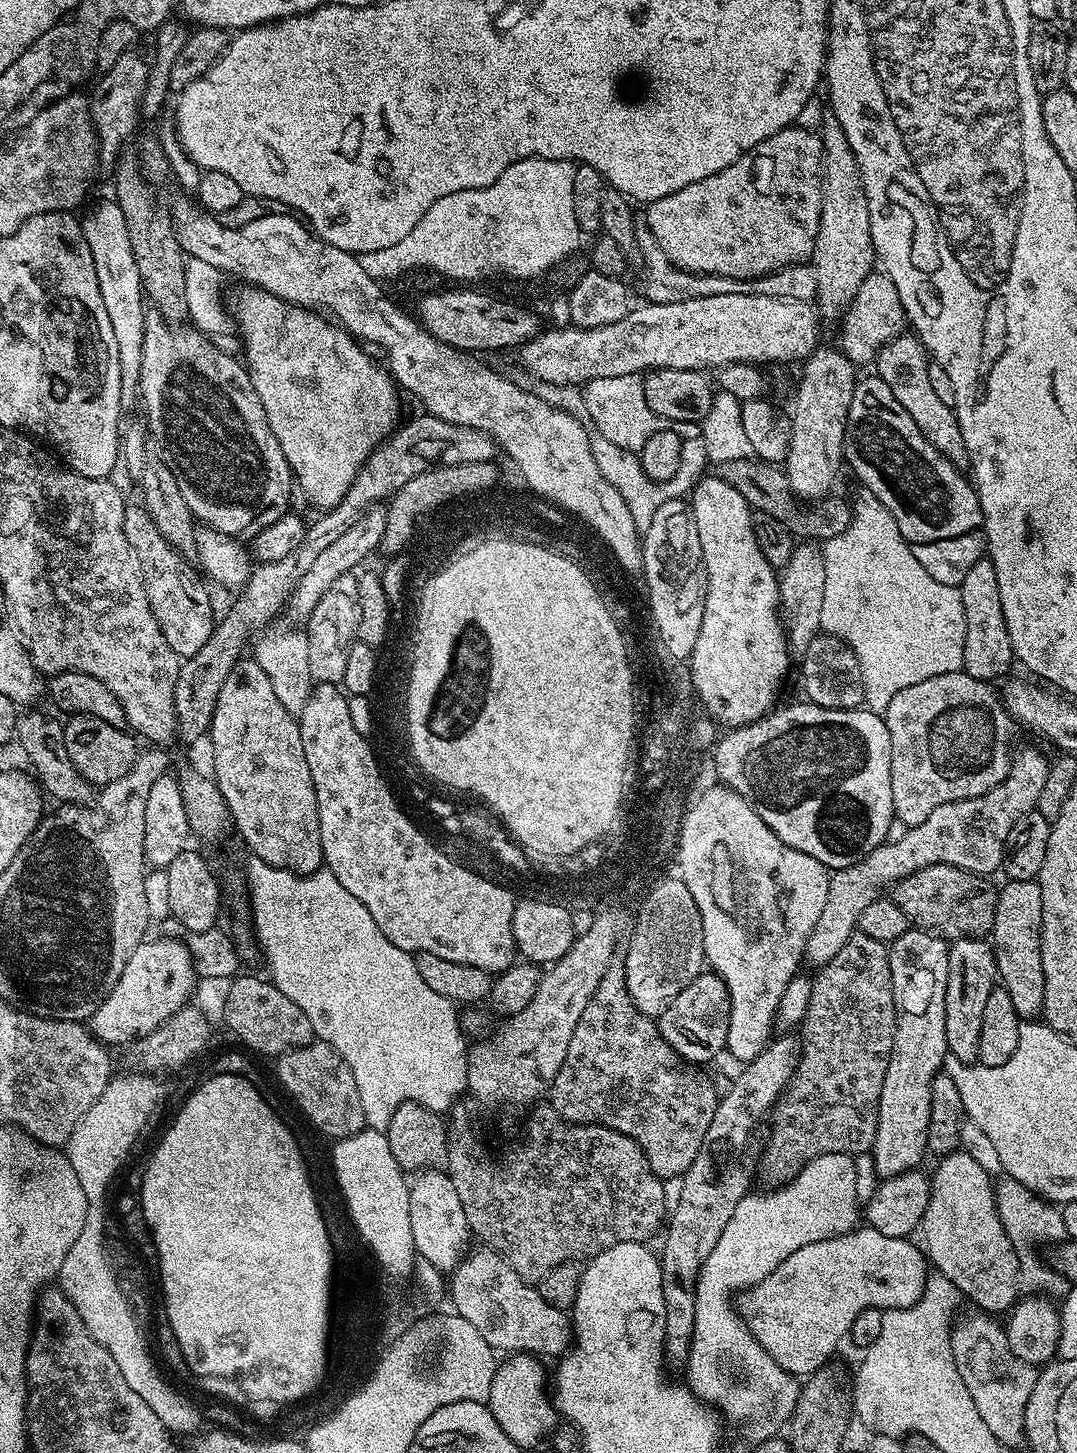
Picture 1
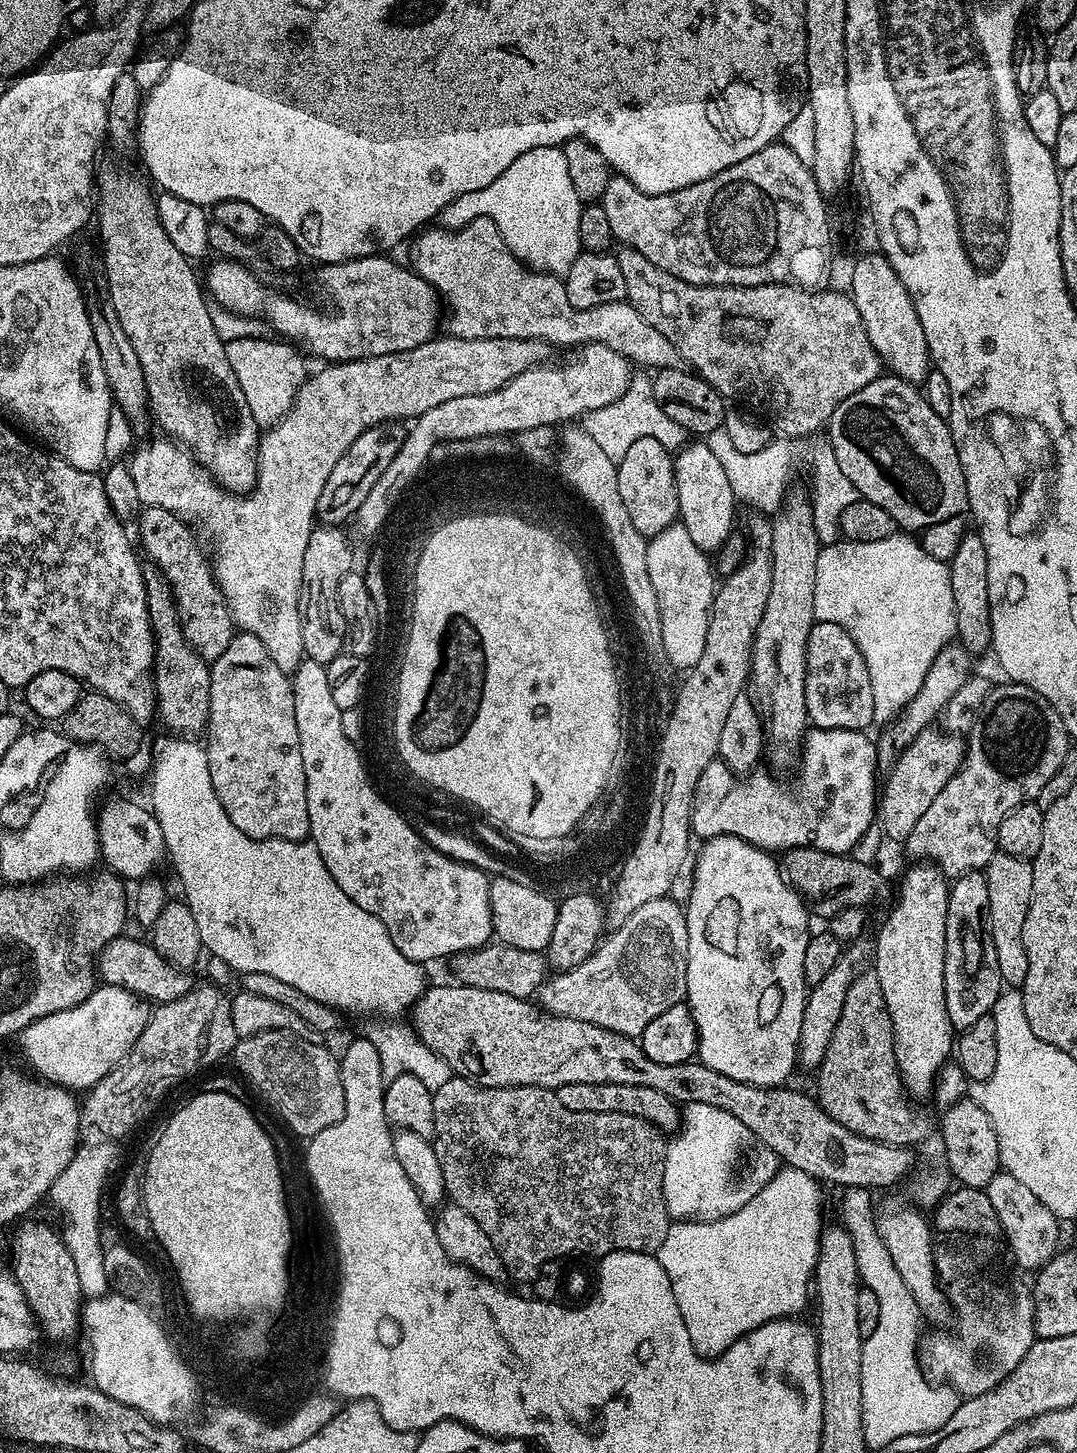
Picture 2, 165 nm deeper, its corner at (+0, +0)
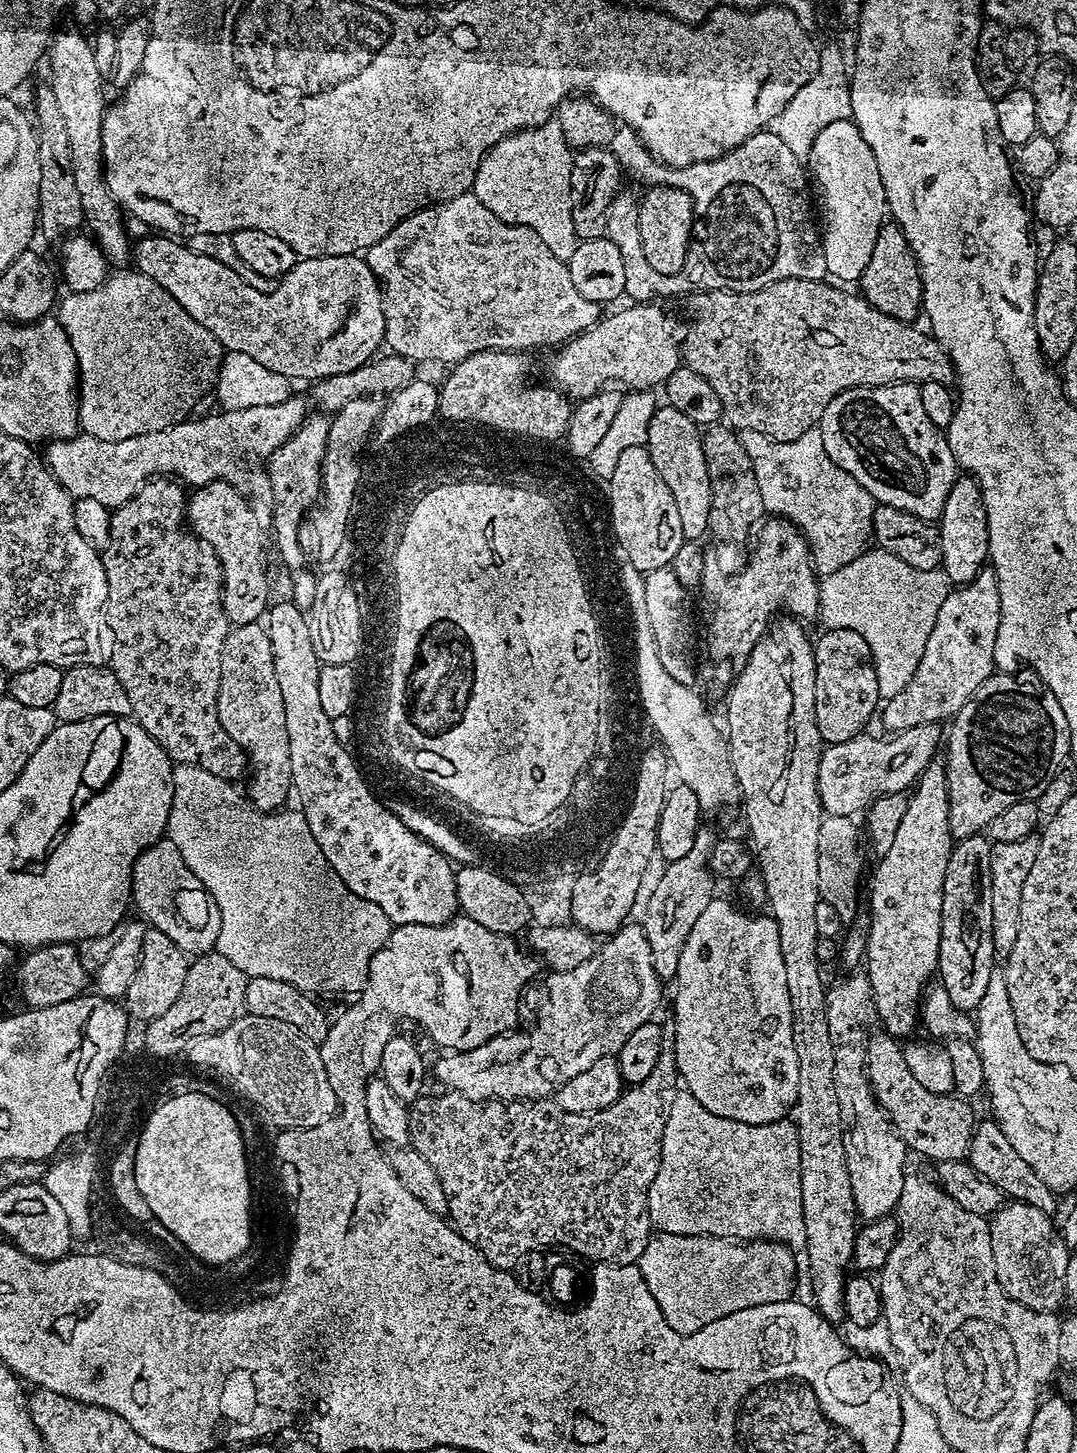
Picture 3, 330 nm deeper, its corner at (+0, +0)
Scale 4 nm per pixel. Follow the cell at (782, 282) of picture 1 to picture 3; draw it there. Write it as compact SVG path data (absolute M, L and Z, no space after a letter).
M623 126L617 127L614 134L614 142L610 142L608 147L610 151L618 158L620 163L621 173L626 174L632 180L637 180L640 184L660 184L664 188L682 188L685 192L692 195L692 205L696 207L696 214L698 217L698 239L694 244L694 254L689 255L688 261L684 263L684 269L676 276L665 276L662 274L659 267L652 268L648 273L645 271L649 268L648 256L644 253L644 240L640 237L640 208L631 200L627 194L616 196L610 202L610 210L608 211L608 231L606 238L610 242L614 242L614 246L618 246L618 250L622 254L622 266L626 266L626 286L624 287L624 296L632 302L652 302L657 298L656 296L672 296L675 292L688 292L687 294L695 294L697 292L713 292L719 288L724 288L728 292L757 292L766 286L770 286L779 280L786 278L802 278L803 280L824 280L828 276L826 270L826 254L824 253L824 242L822 239L821 229L818 227L817 217L814 215L814 204L808 201L808 188L810 192L810 180L806 175L805 165L802 160L794 156L793 151L782 142L782 138L775 130L761 130L755 132L750 138L746 138L737 148L731 148L726 154L722 154L713 160L706 162L698 162L690 166L682 166L681 168L670 168L667 164L660 163L656 157L650 154L650 150L638 138L638 134L632 128Z

